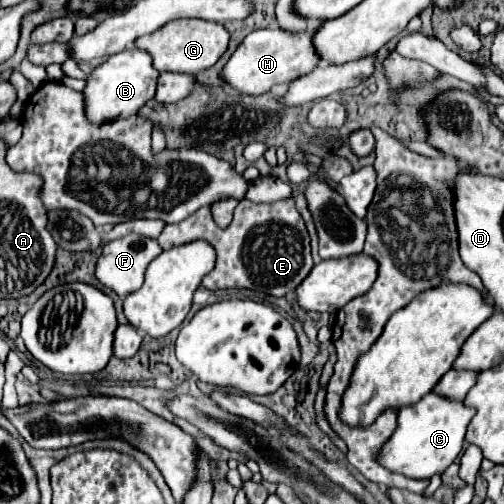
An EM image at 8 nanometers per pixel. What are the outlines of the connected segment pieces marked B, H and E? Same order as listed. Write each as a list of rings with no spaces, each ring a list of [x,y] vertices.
[[[131,49],[131,51],[121,51],[117,55],[111,55],[105,63],[93,69],[93,73],[87,79],[87,87],[83,95],[85,95],[89,121],[103,123],[103,121],[129,117],[137,113],[149,99],[155,97],[157,77],[159,71],[153,67],[149,53],[141,49]]]
[[[257,29],[245,37],[245,41],[237,47],[237,51],[231,55],[227,65],[223,67],[223,79],[227,85],[241,89],[249,95],[261,95],[271,92],[276,95],[284,95],[289,85],[313,71],[319,63],[319,55],[313,45],[313,29],[305,29],[305,33],[289,33],[285,29]]]
[[[291,197],[273,203],[253,203],[241,199],[233,211],[231,225],[225,229],[215,225],[209,207],[201,207],[197,213],[193,213],[193,217],[167,225],[157,241],[163,249],[171,249],[195,239],[207,239],[217,251],[217,265],[203,279],[203,287],[213,291],[243,287],[263,291],[273,297],[285,297],[289,291],[295,291],[305,275],[309,275],[313,269],[309,233]]]

